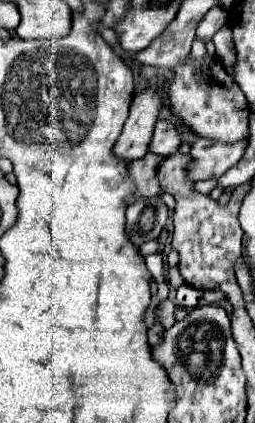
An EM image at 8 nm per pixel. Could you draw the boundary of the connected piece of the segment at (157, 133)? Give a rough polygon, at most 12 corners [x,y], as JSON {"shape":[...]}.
{"shape":[[158,121],[150,151],[158,155],[178,153],[180,131],[170,121]]}

